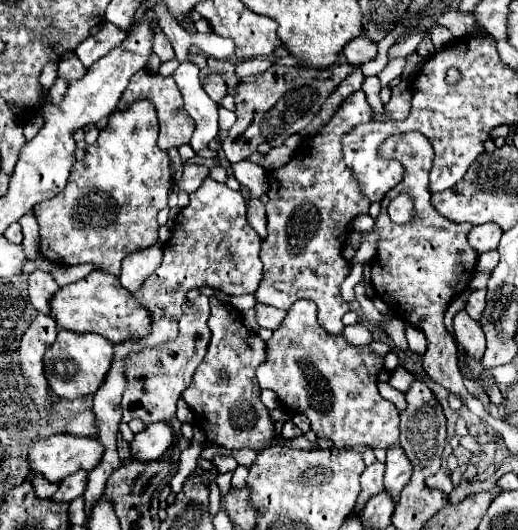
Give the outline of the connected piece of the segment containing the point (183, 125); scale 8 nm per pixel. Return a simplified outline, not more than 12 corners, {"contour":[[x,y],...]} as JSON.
{"contour":[[135,73],[117,111],[147,99],[159,119],[159,147],[191,141],[193,119],[173,77]]}

